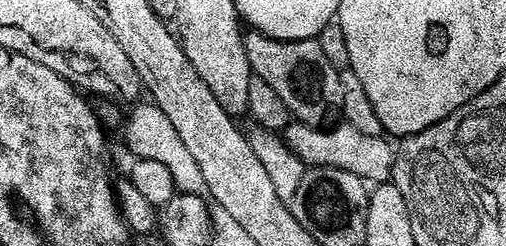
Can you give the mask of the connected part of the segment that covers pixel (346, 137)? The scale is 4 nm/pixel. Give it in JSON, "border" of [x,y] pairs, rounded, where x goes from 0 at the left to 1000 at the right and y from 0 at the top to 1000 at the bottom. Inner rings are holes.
{"border":[[[585,492],[573,500],[571,520],[559,537],[559,561],[571,602],[599,650],[605,683],[678,687],[686,703],[702,703],[702,720],[737,752],[775,732],[777,679],[785,663],[785,614],[769,585],[767,561],[725,557],[717,541],[709,541],[709,524],[688,508],[674,508],[664,524],[636,524],[609,516]]]}

